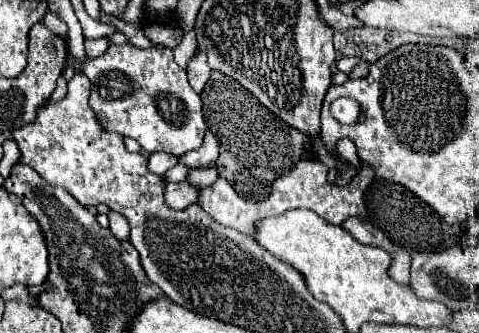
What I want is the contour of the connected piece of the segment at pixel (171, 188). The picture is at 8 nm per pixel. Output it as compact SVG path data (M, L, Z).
M188 181L168 183L166 185L166 201L168 201L168 207L172 207L172 209L186 209L188 205L196 203L200 191L202 191L202 187L192 185Z

